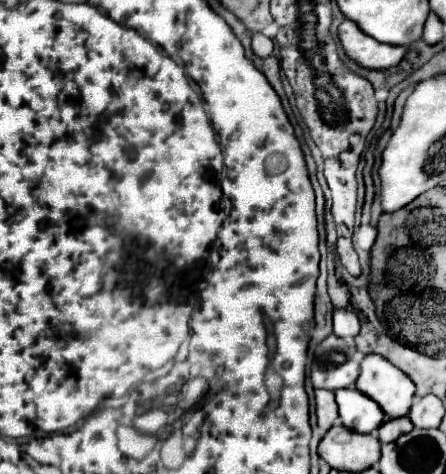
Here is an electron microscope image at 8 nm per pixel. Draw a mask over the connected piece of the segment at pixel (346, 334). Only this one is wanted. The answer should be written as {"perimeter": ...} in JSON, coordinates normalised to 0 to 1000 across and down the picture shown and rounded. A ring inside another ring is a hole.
{"perimeter":[[[753,652],[749,665],[744,665],[744,677],[749,677],[749,707],[762,711],[762,715],[789,715],[807,703],[803,669],[785,656]]]}

